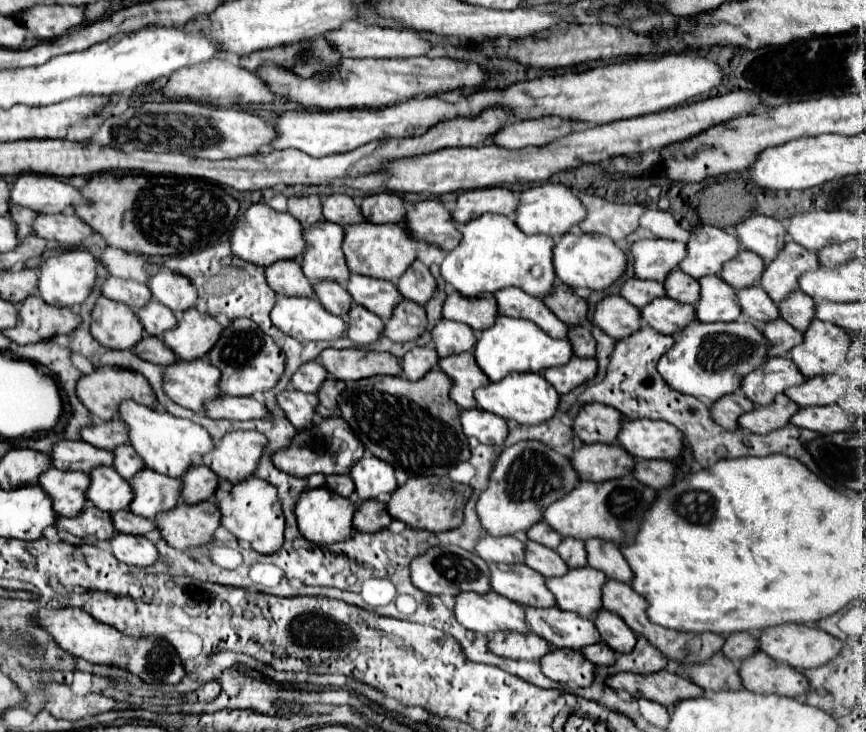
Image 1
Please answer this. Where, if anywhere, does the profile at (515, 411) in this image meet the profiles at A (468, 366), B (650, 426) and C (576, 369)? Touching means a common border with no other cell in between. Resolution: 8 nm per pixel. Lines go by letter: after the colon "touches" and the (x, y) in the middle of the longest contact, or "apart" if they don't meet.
A: touches (476, 389)
B: apart
C: touches (551, 385)

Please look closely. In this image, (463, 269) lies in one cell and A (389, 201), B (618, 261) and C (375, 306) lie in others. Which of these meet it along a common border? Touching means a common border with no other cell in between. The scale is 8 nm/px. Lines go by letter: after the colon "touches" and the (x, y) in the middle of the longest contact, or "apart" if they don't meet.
A: apart
B: touches (552, 261)
C: apart

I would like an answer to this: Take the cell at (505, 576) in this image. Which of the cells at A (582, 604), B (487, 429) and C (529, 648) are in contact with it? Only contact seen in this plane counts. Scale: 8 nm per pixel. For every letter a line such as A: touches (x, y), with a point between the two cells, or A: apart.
A: touches (551, 592)
B: apart
C: apart

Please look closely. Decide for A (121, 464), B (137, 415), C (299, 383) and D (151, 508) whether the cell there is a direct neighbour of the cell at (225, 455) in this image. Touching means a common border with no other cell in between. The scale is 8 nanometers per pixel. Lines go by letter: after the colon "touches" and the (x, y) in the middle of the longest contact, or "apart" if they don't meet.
A: apart
B: touches (209, 452)
C: apart
D: apart

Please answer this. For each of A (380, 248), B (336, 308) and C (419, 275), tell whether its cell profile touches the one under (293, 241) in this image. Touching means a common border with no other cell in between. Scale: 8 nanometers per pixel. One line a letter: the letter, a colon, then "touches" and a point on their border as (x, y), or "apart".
A: apart
B: apart
C: apart

